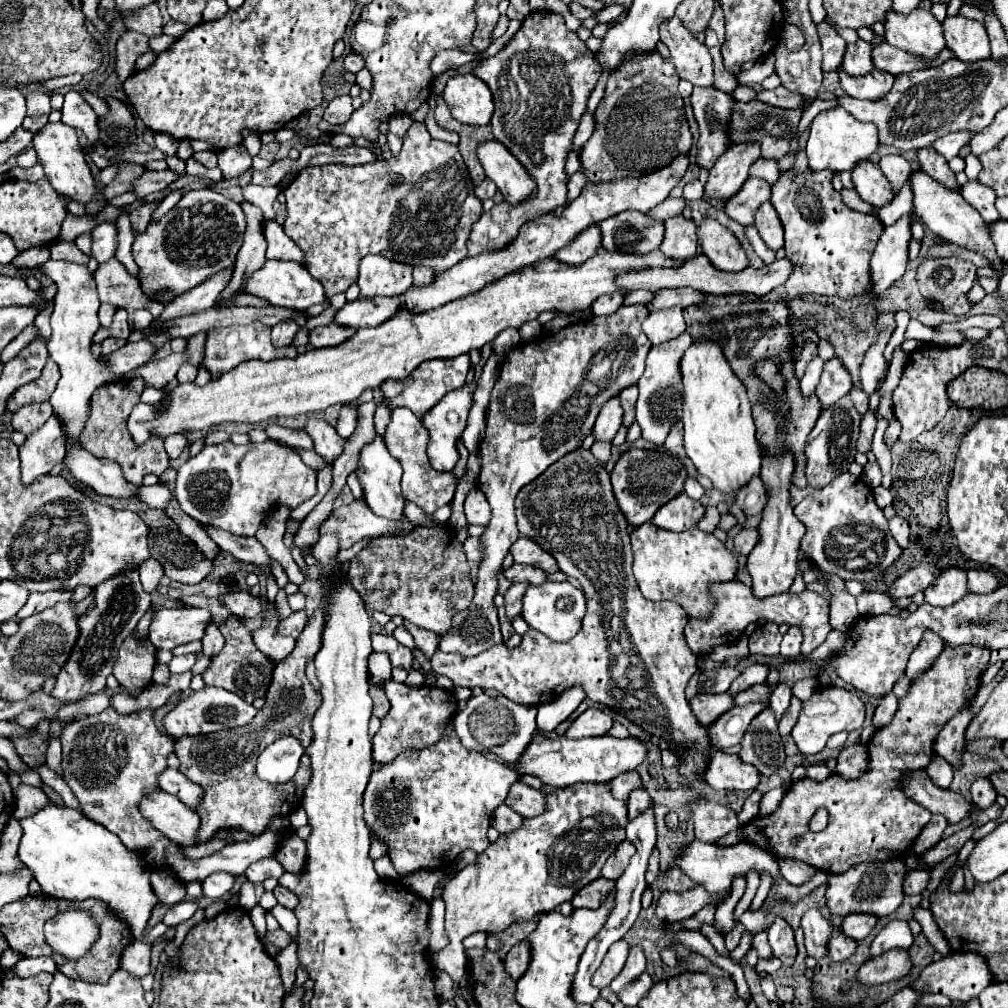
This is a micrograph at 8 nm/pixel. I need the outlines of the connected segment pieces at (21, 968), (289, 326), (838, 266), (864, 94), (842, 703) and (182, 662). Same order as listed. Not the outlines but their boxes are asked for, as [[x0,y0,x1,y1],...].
[[15,957,57,977],[271,321,299,345],[762,151,883,303],[839,69,895,99],[791,685,865,755],[167,653,195,675]]

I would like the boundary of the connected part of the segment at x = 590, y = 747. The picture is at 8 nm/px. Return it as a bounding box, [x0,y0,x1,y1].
[511,735,647,787]

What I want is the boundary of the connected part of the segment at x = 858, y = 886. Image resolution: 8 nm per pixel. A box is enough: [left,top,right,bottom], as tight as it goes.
[827,859,907,917]

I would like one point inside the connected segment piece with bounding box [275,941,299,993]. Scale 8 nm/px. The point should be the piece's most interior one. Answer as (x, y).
(287, 960)

